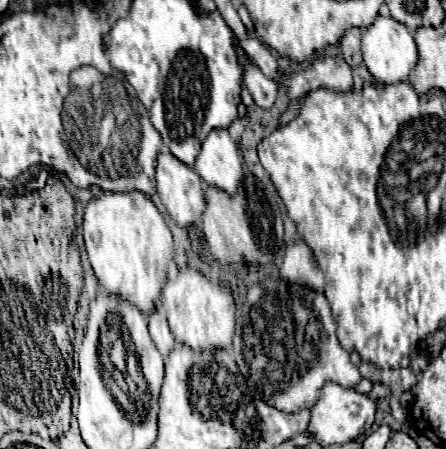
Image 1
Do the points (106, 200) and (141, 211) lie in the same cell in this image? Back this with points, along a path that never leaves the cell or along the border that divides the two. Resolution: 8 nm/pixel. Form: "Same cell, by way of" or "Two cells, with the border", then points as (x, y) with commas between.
Same cell, by way of (125, 206)

